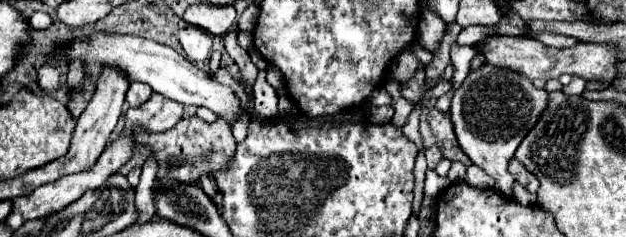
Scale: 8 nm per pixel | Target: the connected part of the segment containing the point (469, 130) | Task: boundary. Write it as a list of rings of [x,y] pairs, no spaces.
[[[481,65],[479,69],[471,71],[453,95],[451,119],[461,149],[475,165],[495,179],[495,189],[509,199],[513,199],[515,185],[515,177],[511,177],[507,171],[509,159],[515,155],[527,131],[535,125],[545,105],[547,91],[535,89],[529,79],[519,77],[515,71],[497,69],[491,65]]]

